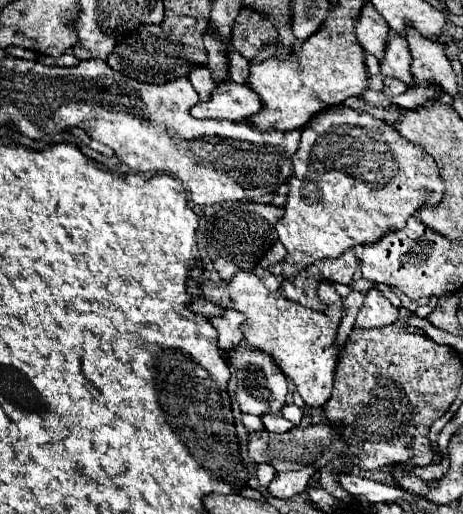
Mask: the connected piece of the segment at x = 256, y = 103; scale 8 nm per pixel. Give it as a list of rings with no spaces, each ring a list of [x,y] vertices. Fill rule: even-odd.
[[[225,81],[213,89],[213,95],[207,103],[197,103],[191,109],[195,119],[229,119],[229,121],[247,121],[251,115],[263,109],[263,101],[255,91],[249,91],[247,85],[235,81]]]

